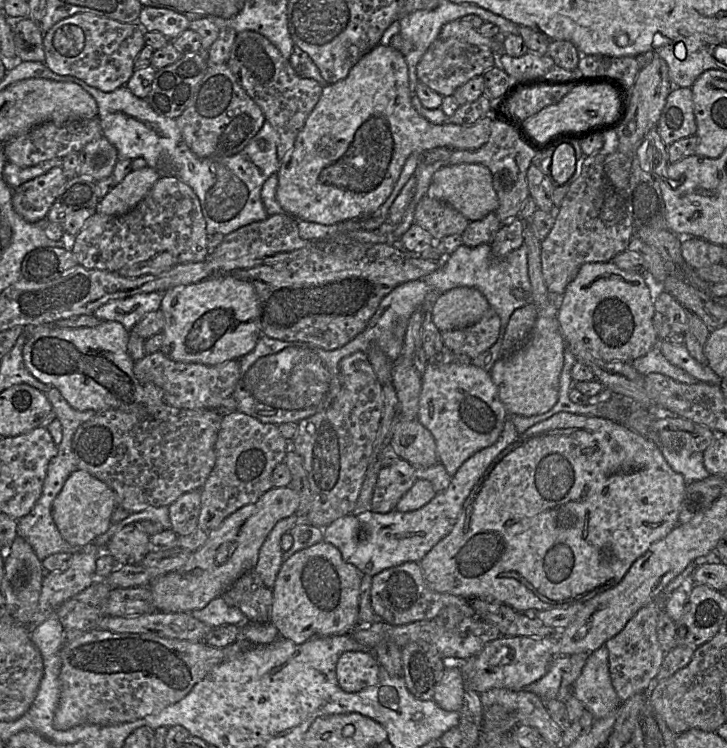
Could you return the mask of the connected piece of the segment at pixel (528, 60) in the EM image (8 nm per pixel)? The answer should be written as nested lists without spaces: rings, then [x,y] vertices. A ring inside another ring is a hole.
[[[501,36],[501,54],[497,56],[497,67],[503,69],[511,78],[524,79],[544,76],[555,65],[549,55],[536,54],[531,51],[520,57],[512,57],[503,52]]]

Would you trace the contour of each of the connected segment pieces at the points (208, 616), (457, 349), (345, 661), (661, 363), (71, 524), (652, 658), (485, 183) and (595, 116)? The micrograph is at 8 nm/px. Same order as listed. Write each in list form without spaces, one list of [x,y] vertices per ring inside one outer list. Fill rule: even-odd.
[[[221,596],[211,600],[203,609],[195,610],[191,614],[212,628],[222,625],[242,625],[246,622],[240,608],[227,605]]]
[[[489,308],[482,318],[465,328],[441,332],[444,346],[455,354],[465,354],[474,359],[489,349],[499,338],[501,320]]]
[[[372,651],[344,652],[336,664],[338,684],[344,692],[361,692],[378,682],[379,666]]]
[[[658,346],[646,355],[631,362],[631,365],[642,375],[658,373],[682,384],[695,384],[698,381],[684,370],[671,364],[661,353]]]
[[[76,470],[65,481],[52,506],[52,518],[61,536],[73,547],[88,546],[111,526],[111,516],[117,508],[115,492],[85,470]]]
[[[660,599],[641,607],[614,637],[605,642],[608,650],[608,665],[612,685],[622,703],[630,697],[650,691],[655,683],[665,652],[657,637],[657,622],[662,610]]]
[[[476,163],[441,167],[433,174],[426,196],[449,204],[470,222],[483,219],[489,213],[495,212],[499,206],[490,170]]]
[[[579,85],[554,105],[547,106],[535,115],[522,120],[524,132],[537,142],[546,141],[551,135],[566,130],[582,130],[588,126],[609,122],[617,112],[617,93],[610,85]]]

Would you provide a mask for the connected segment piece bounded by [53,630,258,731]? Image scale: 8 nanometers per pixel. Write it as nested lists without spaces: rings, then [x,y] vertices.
[[[91,630],[83,632],[79,637],[76,637],[70,641],[66,641],[64,636],[64,643],[60,651],[60,698],[53,718],[53,726],[56,730],[65,731],[81,724],[121,724],[135,721],[137,719],[142,719],[149,715],[157,714],[164,708],[179,702],[185,696],[187,696],[192,688],[198,682],[200,682],[215,666],[236,658],[255,645],[258,644],[253,644],[251,641],[245,638],[239,638],[236,642],[224,648],[214,648],[207,645],[203,641],[192,642],[187,640],[170,639],[151,633],[117,633],[108,630]]]

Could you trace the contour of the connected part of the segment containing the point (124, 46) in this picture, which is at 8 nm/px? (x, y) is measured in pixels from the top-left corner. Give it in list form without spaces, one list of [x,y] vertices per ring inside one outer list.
[[[75,14],[56,23],[44,34],[45,65],[54,73],[79,78],[103,92],[125,86],[135,71],[135,60],[145,46],[145,32],[139,23],[122,23],[92,14]]]

